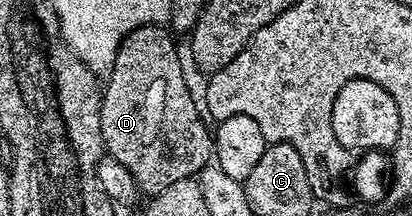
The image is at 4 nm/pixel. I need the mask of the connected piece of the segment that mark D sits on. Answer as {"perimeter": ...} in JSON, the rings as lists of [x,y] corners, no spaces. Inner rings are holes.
{"perimeter":[[[166,25],[136,27],[120,43],[116,63],[101,90],[100,127],[105,152],[128,167],[146,195],[201,173],[211,164],[214,152],[214,138],[202,122],[199,102],[194,102],[186,86],[186,73],[174,40],[175,34]]]}

